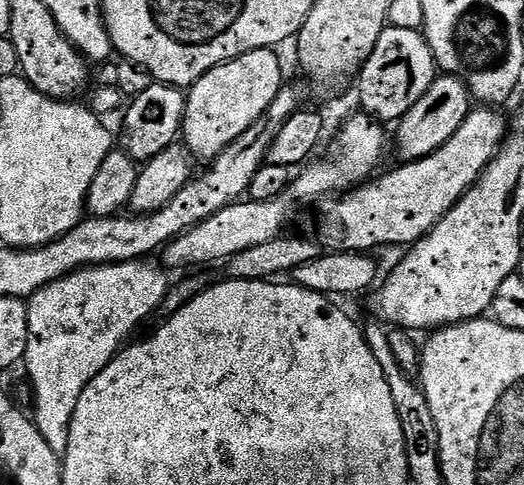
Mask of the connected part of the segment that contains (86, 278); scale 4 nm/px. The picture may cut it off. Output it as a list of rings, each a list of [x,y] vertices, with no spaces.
[[[142,260],[81,268],[29,297],[24,369],[34,387],[32,419],[54,452],[66,451],[72,414],[76,414],[76,402],[80,402],[80,394],[84,394],[88,382],[118,355],[134,327],[165,305],[167,273],[158,268]]]

